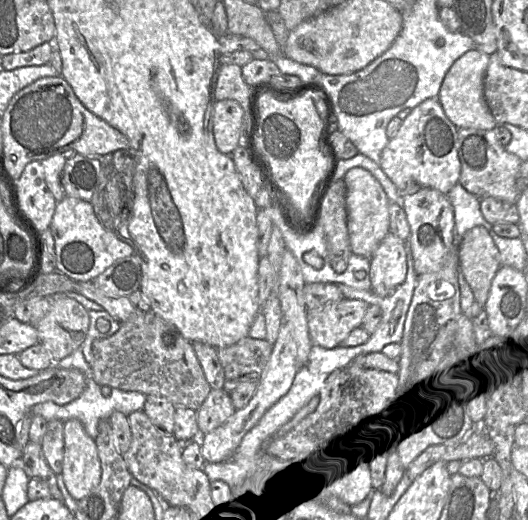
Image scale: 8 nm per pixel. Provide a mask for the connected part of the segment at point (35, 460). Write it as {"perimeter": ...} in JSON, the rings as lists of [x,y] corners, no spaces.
{"perimeter":[[[29,441],[24,447],[20,465],[28,477],[42,479],[49,486],[54,499],[63,501],[62,493],[57,484],[57,475],[53,472],[43,454],[42,445]]]}

